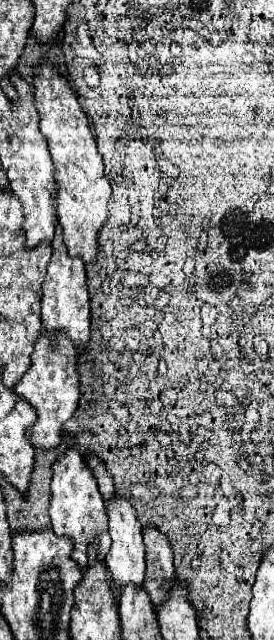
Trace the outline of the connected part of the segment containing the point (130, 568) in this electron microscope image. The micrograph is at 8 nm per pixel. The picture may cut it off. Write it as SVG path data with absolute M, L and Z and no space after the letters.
M113 493L113 497L107 503L107 515L109 515L109 535L113 539L113 545L105 557L105 563L111 571L111 577L117 585L141 585L145 577L145 547L141 537L141 523L137 521L135 507L125 499Z

